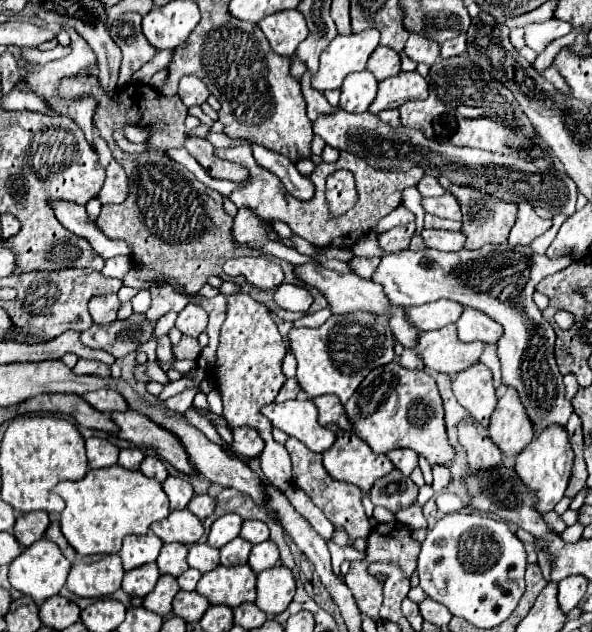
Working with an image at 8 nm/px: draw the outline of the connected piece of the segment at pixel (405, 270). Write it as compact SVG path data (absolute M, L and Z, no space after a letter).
M484 245L480 249L460 249L454 253L442 253L438 249L424 251L400 251L382 257L372 279L384 285L384 291L392 305L414 307L436 299L452 299L464 307L474 307L504 327L504 335L498 341L498 357L502 363L502 383L512 385L534 427L540 433L544 427L558 423L566 425L574 413L572 405L564 399L564 383L554 357L556 333L548 321L542 319L542 311L532 301L536 285L574 259L546 259L524 245Z

